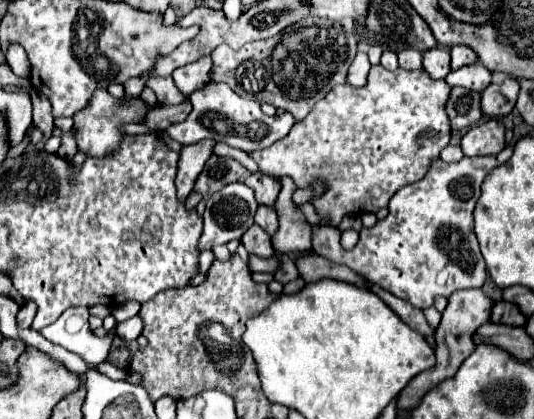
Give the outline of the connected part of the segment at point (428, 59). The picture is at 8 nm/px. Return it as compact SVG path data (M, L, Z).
M435 46L423 52L423 68L429 72L431 78L445 78L451 72L449 62L451 62L449 48Z

